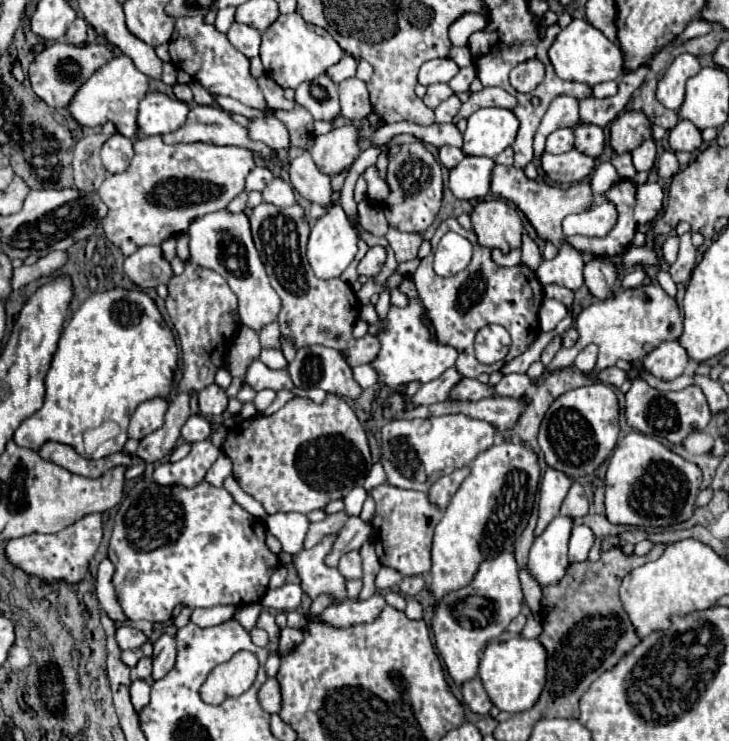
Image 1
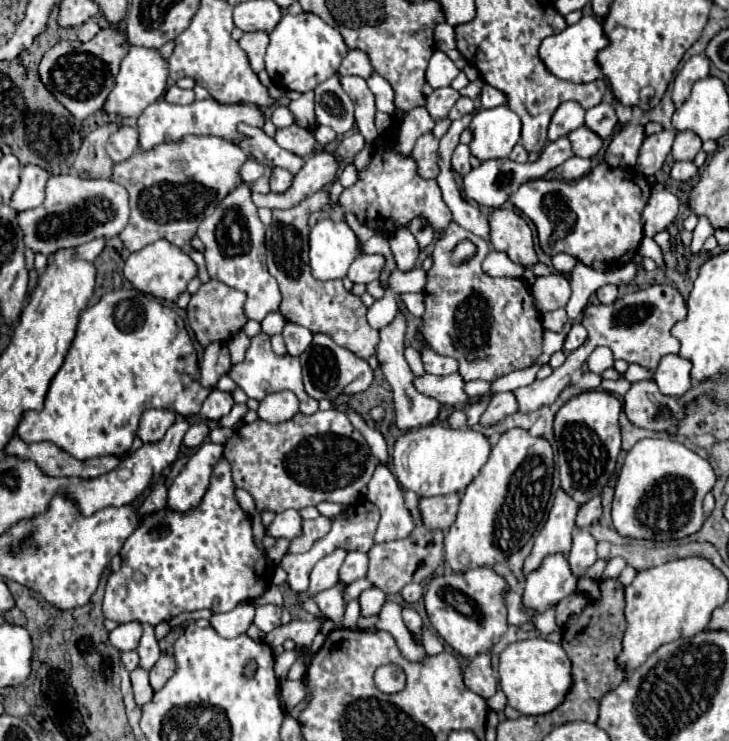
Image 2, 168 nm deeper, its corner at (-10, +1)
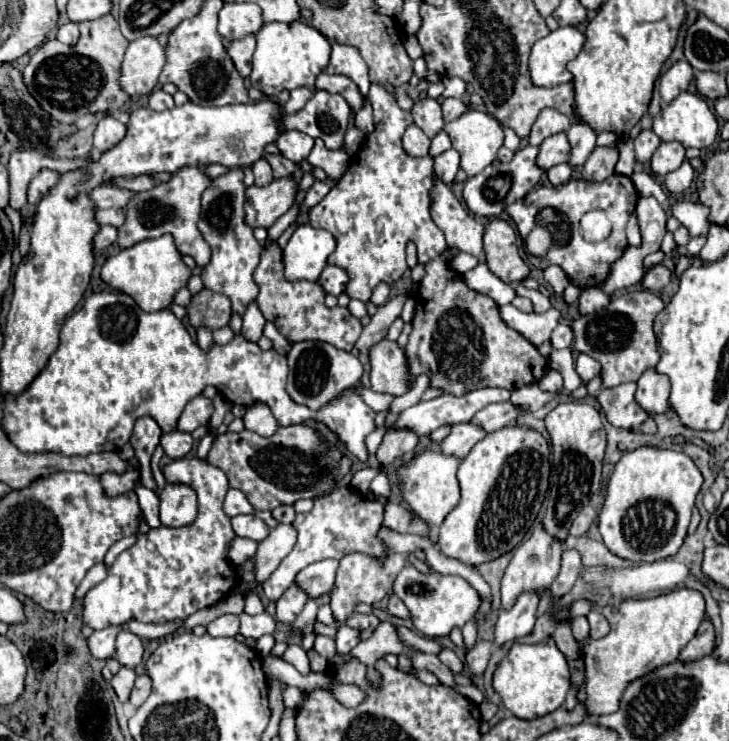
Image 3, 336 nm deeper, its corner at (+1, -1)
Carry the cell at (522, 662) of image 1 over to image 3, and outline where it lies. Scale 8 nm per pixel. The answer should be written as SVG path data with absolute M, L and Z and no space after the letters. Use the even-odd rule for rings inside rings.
M545 642L513 644L493 674L493 688L501 698L503 708L507 708L517 718L533 720L563 706L571 688L569 664L557 646Z

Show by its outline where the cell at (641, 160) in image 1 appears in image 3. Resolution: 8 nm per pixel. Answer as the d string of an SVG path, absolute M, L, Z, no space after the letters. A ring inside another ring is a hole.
M643 130L635 138L635 160L643 162L643 164L649 162L659 144L661 144L661 138L653 130Z

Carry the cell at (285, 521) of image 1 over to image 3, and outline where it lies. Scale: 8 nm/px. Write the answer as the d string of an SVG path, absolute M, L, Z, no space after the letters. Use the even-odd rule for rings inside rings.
M251 514L235 516L235 518L231 518L231 524L233 524L233 530L237 536L251 538L255 542L261 542L261 540L265 540L265 536L269 536L269 526L261 518L251 516Z

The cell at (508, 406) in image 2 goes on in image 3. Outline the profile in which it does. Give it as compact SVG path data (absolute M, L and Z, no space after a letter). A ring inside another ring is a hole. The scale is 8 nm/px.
M473 422L455 424L451 434L441 442L441 452L453 454L457 458L465 458L471 452L471 448L485 436L487 432L479 424L473 424Z

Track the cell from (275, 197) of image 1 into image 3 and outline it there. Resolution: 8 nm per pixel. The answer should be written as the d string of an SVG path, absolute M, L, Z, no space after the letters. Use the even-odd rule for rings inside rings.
M257 160L253 164L253 174L255 174L255 184L257 186L267 186L273 182L273 174L271 174L271 166L267 164L267 160Z

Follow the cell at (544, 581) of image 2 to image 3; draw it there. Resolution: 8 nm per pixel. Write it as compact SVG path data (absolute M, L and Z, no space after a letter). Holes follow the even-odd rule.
M523 592L513 604L513 608L501 610L495 624L495 642L503 644L529 634L537 618L539 600L541 592Z

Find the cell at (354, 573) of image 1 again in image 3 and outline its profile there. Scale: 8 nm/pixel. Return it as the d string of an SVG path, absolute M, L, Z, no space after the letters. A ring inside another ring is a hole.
M321 560L315 564L309 564L297 574L297 584L311 596L321 596L333 588L333 580L337 576L337 564L339 560Z

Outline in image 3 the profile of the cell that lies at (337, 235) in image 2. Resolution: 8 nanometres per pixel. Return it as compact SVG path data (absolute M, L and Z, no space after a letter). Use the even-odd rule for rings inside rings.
M309 224L299 226L283 250L285 278L291 282L319 280L327 266L327 258L335 252L335 246L333 234Z

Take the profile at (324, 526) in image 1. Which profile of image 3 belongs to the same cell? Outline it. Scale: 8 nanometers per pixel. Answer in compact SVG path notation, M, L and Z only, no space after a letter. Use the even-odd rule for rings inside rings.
M279 524L269 532L265 540L259 542L259 548L255 552L257 558L255 578L259 584L263 584L277 570L277 566L291 552L295 542L297 542L297 530L291 524Z

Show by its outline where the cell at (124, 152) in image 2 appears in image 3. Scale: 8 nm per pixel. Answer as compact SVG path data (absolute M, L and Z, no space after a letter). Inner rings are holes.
M105 116L95 130L95 148L103 154L109 148L117 146L123 138L125 138L125 124L121 124L119 120L115 120L113 116Z

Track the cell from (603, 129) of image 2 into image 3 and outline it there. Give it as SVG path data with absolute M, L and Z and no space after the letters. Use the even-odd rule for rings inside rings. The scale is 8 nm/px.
M573 120L571 128L567 130L567 138L571 142L571 158L569 164L571 166L579 166L587 160L587 156L593 152L595 148L595 130L589 128L589 124L585 124L583 120Z

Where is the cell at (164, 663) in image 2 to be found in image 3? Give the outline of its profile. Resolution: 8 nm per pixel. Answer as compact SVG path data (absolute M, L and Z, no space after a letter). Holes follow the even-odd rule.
M143 674L143 676L139 676L137 680L135 680L135 686L133 686L133 692L131 692L131 704L135 706L135 708L139 708L145 700L147 700L147 696L151 694L151 680L149 680L149 676L147 674Z

